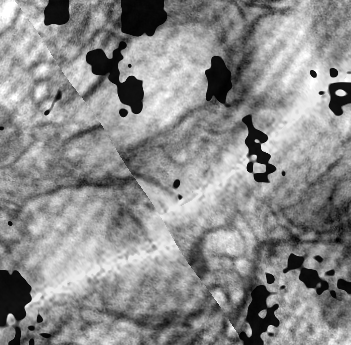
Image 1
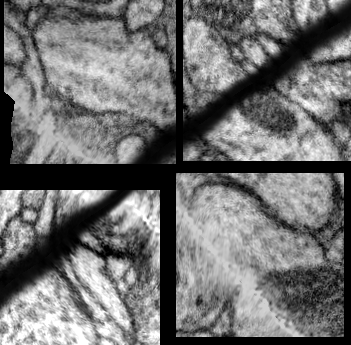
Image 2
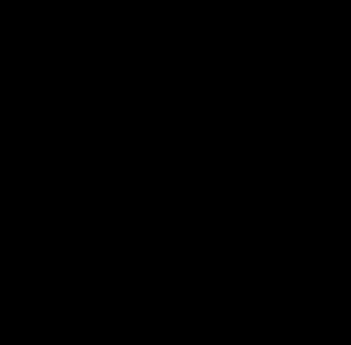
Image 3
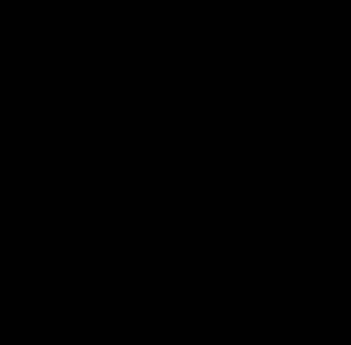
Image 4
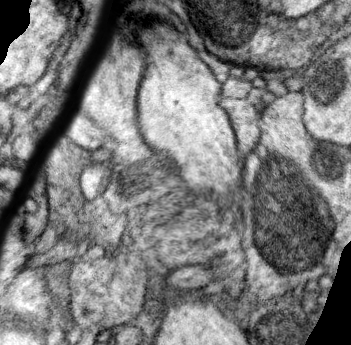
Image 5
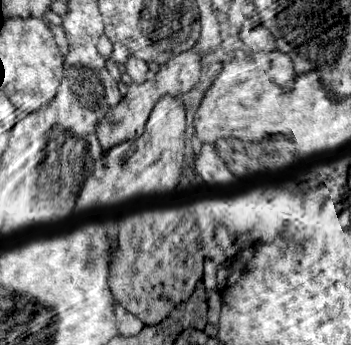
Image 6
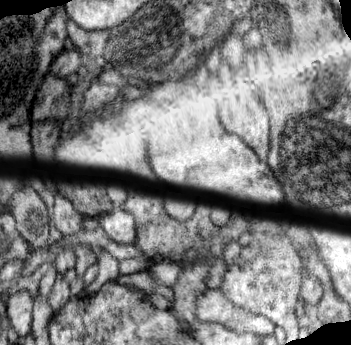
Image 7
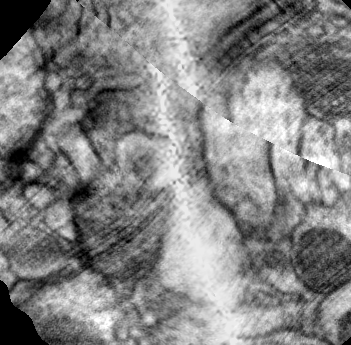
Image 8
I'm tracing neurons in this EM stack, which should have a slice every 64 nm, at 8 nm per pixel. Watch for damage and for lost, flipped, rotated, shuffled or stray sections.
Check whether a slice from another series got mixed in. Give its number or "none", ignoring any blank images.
none

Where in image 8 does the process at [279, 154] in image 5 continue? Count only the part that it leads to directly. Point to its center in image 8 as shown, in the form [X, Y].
[348, 78]

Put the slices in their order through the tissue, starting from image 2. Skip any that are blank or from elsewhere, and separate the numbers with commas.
2, 6, 1, 8, 7, 5

